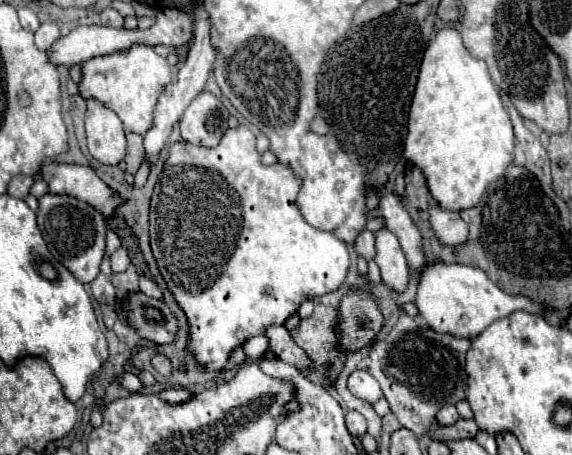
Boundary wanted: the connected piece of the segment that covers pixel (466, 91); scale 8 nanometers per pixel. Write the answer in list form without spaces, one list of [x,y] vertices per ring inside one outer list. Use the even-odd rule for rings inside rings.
[[[443,26],[441,30],[437,30],[435,38],[427,44],[419,68],[407,128],[409,132],[405,138],[403,156],[423,172],[431,196],[443,210],[459,212],[475,206],[487,186],[491,182],[497,182],[505,174],[507,166],[513,162],[513,124],[501,102],[499,90],[491,80],[485,60],[473,58],[463,46],[461,34],[451,26]]]

